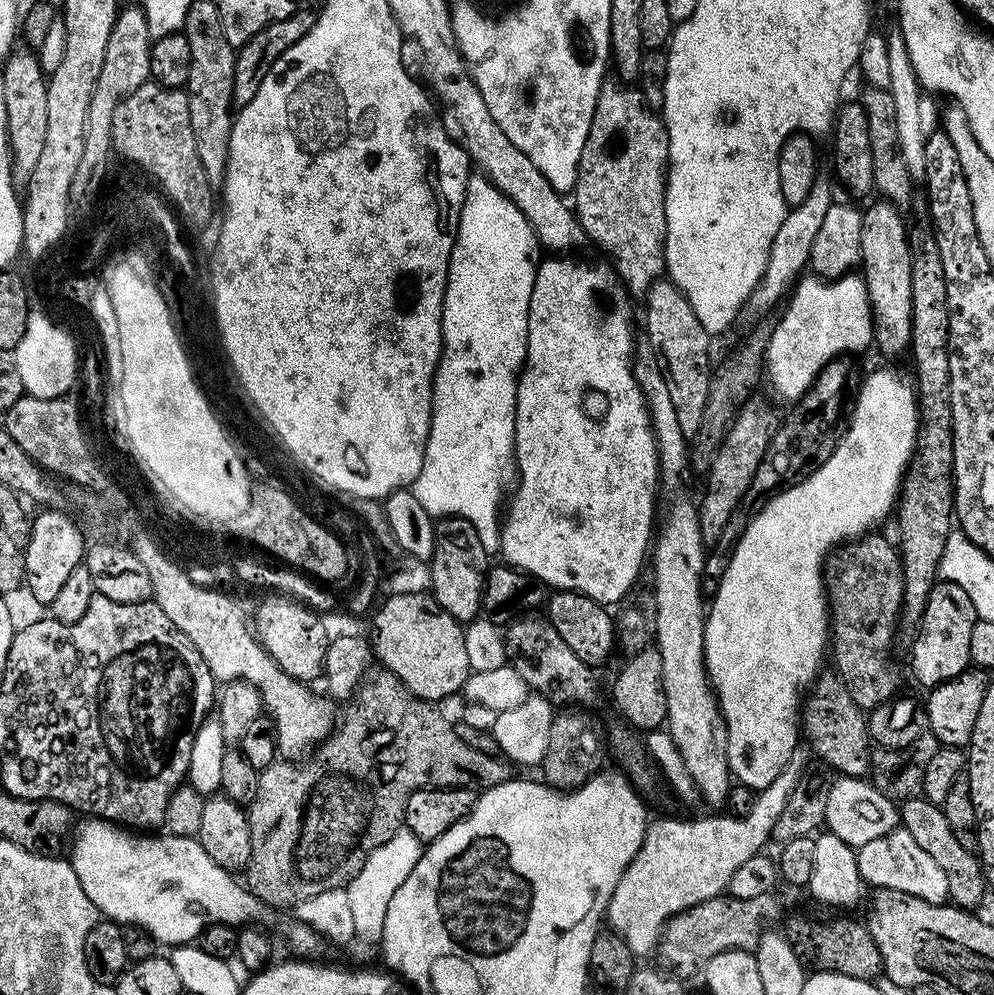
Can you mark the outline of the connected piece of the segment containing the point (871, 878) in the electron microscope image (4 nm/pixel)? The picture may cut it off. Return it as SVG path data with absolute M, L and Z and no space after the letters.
M897 826L890 834L882 838L874 838L874 842L866 842L856 853L858 858L858 870L864 879L865 885L873 889L889 888L905 892L911 896L922 898L931 904L942 904L948 900L948 887L946 886L946 873L918 842L914 842L913 836Z

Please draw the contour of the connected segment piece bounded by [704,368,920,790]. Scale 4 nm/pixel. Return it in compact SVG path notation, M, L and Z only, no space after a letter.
M880 368L877 372L872 372L868 377L864 380L864 385L860 388L860 393L856 396L856 409L853 412L850 412L850 419L847 421L846 427L843 429L840 440L836 444L836 449L834 450L834 454L830 454L830 458L826 458L826 462L824 464L819 464L816 468L813 468L811 472L808 473L808 477L804 480L801 480L800 483L796 484L793 488L787 488L785 492L779 492L777 496L773 496L771 500L768 501L767 504L764 505L764 508L761 510L759 514L755 516L753 520L748 523L747 530L742 534L742 538L739 542L736 543L736 549L732 551L732 557L730 558L730 566L726 570L726 574L724 576L719 577L718 583L720 584L716 588L716 597L713 600L710 600L710 607L706 612L706 619L704 621L704 665L706 666L706 670L708 671L708 682L712 686L713 692L716 694L716 703L719 707L721 716L724 717L724 724L728 727L728 771L732 773L733 777L739 783L744 784L746 787L751 788L753 790L759 790L761 788L765 788L766 786L770 786L770 782L774 782L774 778L778 778L778 774L781 770L786 766L786 762L790 758L790 754L794 751L795 748L798 747L798 740L796 740L796 732L798 736L798 717L802 712L802 697L805 695L806 689L815 681L816 677L820 675L822 669L825 667L824 664L824 656L826 660L826 653L830 648L830 601L826 595L826 585L824 582L824 565L833 551L834 546L843 545L845 542L851 542L865 534L871 533L873 531L872 528L875 524L880 524L884 519L887 518L888 515L893 515L894 509L898 504L898 497L900 494L900 485L903 484L905 475L908 471L908 464L912 461L913 455L916 450L916 433L920 429L920 410L918 407L918 392L914 387L913 381L911 379L908 380L903 376L900 372L895 372L892 368Z

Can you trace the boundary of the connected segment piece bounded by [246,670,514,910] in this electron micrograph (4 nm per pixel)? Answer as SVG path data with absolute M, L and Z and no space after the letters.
M380 670L380 673L378 673L377 676L371 676L372 675L369 675L367 679L365 679L363 683L361 683L360 687L356 689L351 699L347 701L346 707L348 707L348 709L346 709L345 712L343 709L342 719L339 721L339 723L335 725L335 727L333 727L331 736L329 736L327 740L323 741L323 743L321 743L319 747L317 747L315 751L313 751L311 755L307 757L307 759L305 759L303 762L277 762L260 772L260 781L258 782L258 794L254 794L254 802L250 805L247 805L246 808L246 811L248 813L248 825L250 826L250 862L248 863L246 869L246 875L248 875L248 880L246 879L246 887L248 891L254 893L257 898L259 898L269 909L288 908L288 910L292 910L295 909L298 902L306 902L306 898L314 898L314 894L322 894L322 890L334 890L335 888L344 888L349 883L351 883L358 872L362 870L362 866L366 865L366 860L370 858L371 852L375 850L376 847L382 846L384 842L390 841L391 836L402 828L404 822L404 811L406 810L406 802L410 798L410 794L414 794L415 792L417 792L418 790L422 790L423 788L471 788L473 790L483 790L486 788L493 788L494 786L498 786L499 784L501 784L502 782L513 779L513 765L509 763L509 761L505 759L503 755L483 752L482 750L474 750L474 746L466 746L466 742L462 742L462 738L458 738L458 734L456 733L453 721L448 721L447 718L444 717L438 709L436 709L439 707L437 707L435 703L426 700L419 700L416 695L413 694L410 689L408 689L408 687L401 682L401 680L399 680L397 676L390 671Z

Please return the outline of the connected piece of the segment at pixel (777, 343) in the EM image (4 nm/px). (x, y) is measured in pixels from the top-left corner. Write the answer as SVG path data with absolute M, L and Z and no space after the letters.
M815 274L801 275L787 304L788 309L785 310L784 317L776 329L771 329L768 349L764 355L764 370L766 384L768 380L773 394L780 400L795 402L803 398L806 390L810 390L818 374L830 361L847 357L847 352L864 352L867 348L871 349L874 344L874 329L868 291L864 285L864 277L860 274L837 276L835 280L825 280Z

